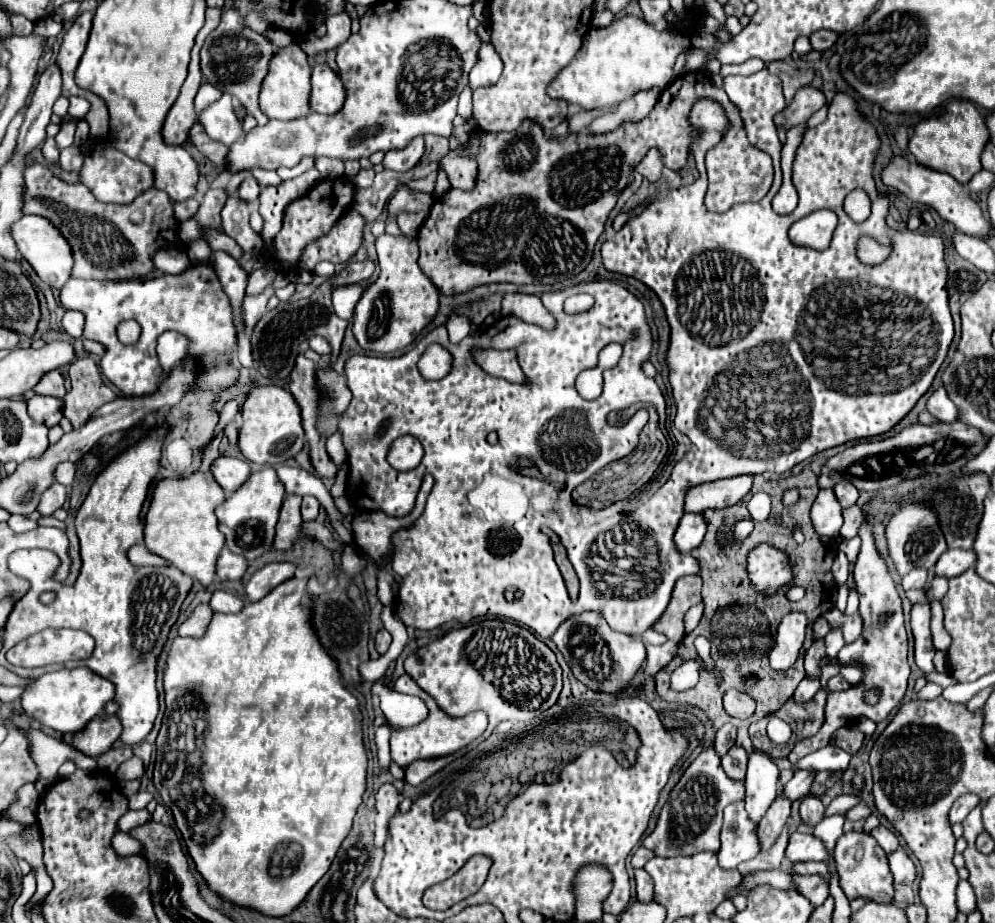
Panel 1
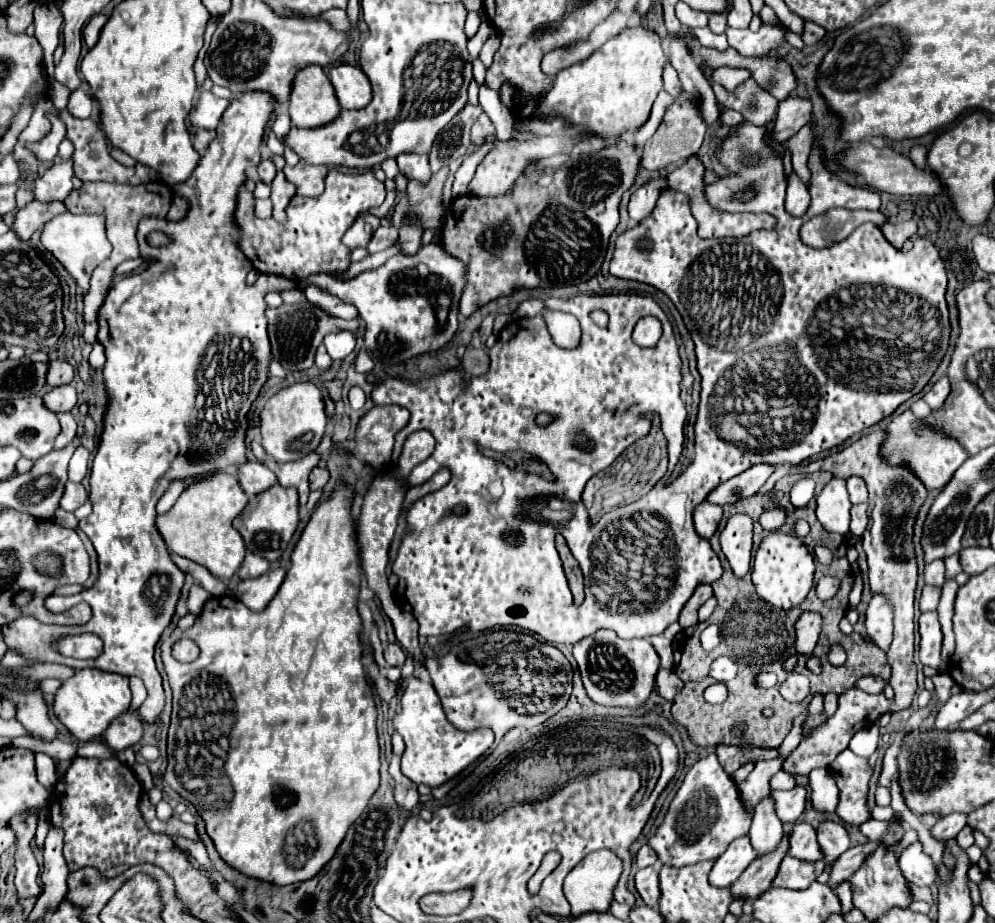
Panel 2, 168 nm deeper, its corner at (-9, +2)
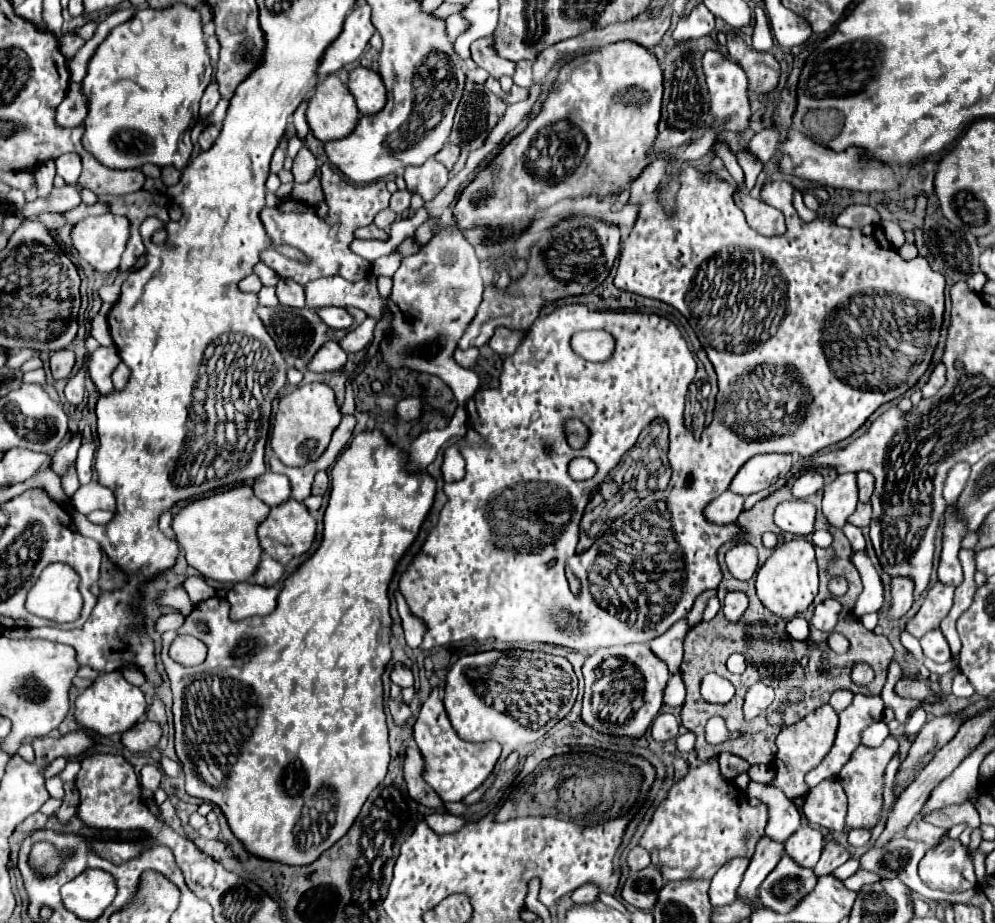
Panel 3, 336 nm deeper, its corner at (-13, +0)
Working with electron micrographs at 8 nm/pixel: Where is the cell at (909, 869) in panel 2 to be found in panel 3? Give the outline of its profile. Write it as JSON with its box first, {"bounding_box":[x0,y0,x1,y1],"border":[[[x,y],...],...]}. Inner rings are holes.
{"bounding_box":[920,839,978,893],"border":[[[946,839],[938,849],[928,851],[920,861],[920,879],[946,893],[962,893],[978,887],[972,859],[960,839]]]}

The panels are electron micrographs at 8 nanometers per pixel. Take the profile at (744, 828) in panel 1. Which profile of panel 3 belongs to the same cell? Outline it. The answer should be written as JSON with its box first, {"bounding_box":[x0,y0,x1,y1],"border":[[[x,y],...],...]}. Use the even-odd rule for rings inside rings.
{"bounding_box":[710,859,748,907],"border":[[[732,859],[728,861],[712,879],[710,883],[710,903],[714,907],[722,907],[722,905],[730,905],[736,899],[736,889],[742,881],[742,875],[748,867],[748,859]]]}

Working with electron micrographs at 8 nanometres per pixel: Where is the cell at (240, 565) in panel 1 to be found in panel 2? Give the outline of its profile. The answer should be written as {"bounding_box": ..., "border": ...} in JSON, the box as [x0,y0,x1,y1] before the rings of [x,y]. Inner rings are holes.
{"bounding_box":[238,553,270,579],"border":[[[246,553],[244,561],[242,561],[240,569],[238,569],[238,577],[240,579],[252,579],[252,577],[258,577],[258,575],[266,573],[268,567],[270,565],[268,565],[266,559],[262,559],[262,557],[254,555],[254,553]]]}

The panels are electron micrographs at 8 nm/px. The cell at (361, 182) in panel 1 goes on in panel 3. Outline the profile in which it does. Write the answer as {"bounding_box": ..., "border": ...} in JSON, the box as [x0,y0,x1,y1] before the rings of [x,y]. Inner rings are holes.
{"bounding_box":[390,191,410,215],"border":[[[396,191],[390,199],[390,209],[400,215],[400,213],[408,211],[408,207],[410,207],[410,193],[408,191]]]}

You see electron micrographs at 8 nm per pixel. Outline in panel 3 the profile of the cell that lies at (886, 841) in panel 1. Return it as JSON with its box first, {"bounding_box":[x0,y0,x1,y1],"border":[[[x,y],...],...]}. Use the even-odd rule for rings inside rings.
{"bounding_box":[848,829,870,847],"border":[[[852,829],[850,833],[848,833],[848,843],[852,845],[852,847],[864,847],[864,845],[868,845],[868,841],[870,841],[870,831],[866,831],[866,829]]]}

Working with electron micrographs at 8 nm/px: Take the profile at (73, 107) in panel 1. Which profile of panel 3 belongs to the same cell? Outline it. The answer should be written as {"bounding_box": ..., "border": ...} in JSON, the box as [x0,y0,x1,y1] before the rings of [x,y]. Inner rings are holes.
{"bounding_box":[56,83,88,129],"border":[[[70,83],[64,101],[56,109],[56,125],[64,127],[64,129],[78,127],[78,125],[82,125],[86,113],[88,113],[88,105],[86,105],[84,95],[80,93],[80,85]]]}

